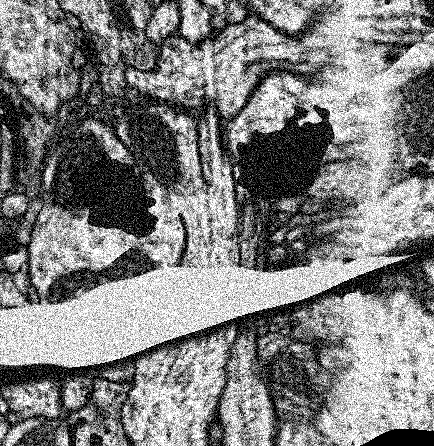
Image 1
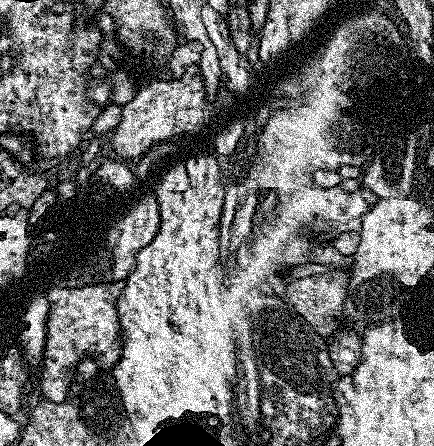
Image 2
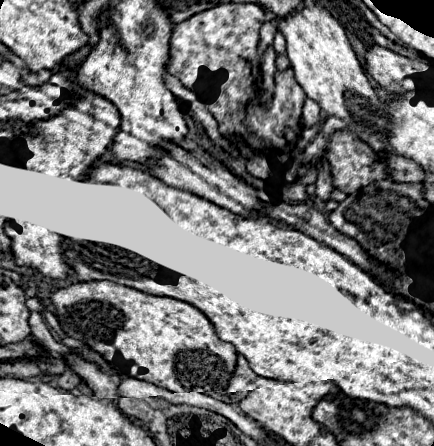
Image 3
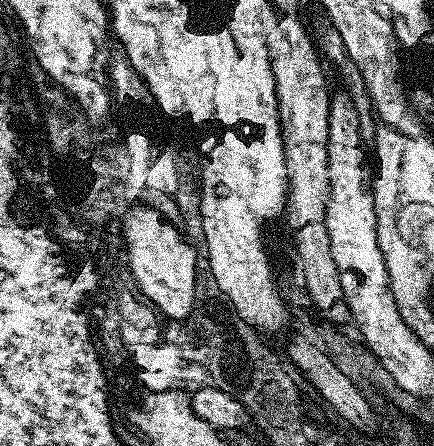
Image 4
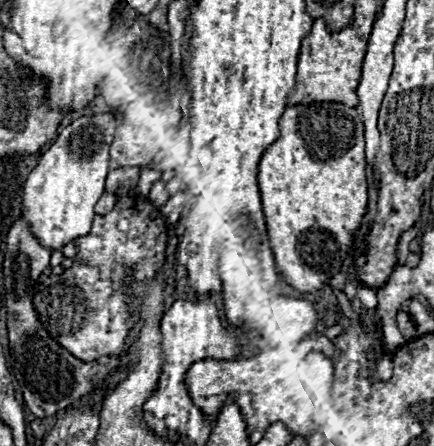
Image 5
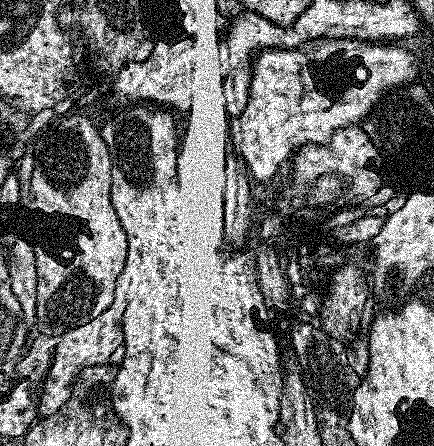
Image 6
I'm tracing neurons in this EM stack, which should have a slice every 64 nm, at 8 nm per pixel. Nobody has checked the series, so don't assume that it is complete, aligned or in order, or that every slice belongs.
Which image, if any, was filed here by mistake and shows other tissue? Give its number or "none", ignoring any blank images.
4

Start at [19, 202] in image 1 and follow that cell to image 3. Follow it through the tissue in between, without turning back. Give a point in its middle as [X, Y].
[69, 381]

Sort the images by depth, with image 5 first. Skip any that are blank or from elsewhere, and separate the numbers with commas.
5, 2, 3, 6, 1

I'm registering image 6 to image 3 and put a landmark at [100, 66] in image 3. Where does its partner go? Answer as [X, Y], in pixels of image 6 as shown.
[270, 59]

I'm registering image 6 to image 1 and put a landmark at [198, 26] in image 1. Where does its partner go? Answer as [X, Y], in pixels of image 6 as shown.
[191, 14]

